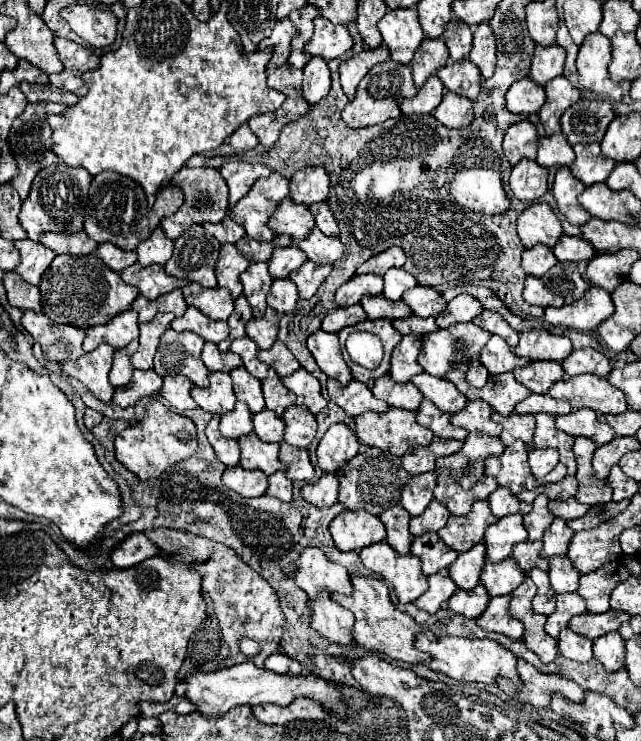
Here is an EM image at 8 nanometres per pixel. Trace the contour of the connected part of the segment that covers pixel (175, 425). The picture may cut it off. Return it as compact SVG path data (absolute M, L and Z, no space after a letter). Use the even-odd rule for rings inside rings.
M152 400L146 408L146 416L142 422L122 430L116 436L116 460L122 462L130 472L138 476L140 482L158 478L166 468L188 460L196 454L196 426L190 418L166 408L162 402Z

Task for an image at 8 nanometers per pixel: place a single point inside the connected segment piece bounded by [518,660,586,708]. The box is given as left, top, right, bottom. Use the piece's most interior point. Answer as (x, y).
(539, 688)

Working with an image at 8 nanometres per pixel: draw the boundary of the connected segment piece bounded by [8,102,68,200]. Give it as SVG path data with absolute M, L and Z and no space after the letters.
M38 102L38 104L28 104L26 110L12 122L12 130L10 130L10 136L8 136L8 144L10 144L10 150L18 162L18 168L20 168L20 174L10 182L14 186L14 190L20 194L22 200L28 198L28 192L30 192L30 186L32 186L32 180L36 178L36 174L46 168L46 166L52 166L58 162L58 156L52 152L52 140L50 140L50 126L46 122L46 114L50 110L66 110L68 106L64 104L54 104L54 102Z

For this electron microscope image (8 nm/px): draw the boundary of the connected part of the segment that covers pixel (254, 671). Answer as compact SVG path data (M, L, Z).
M244 662L244 664L236 664L230 668L222 668L216 672L196 672L196 674L188 674L184 680L186 684L186 692L184 698L190 700L196 710L206 716L206 718L218 718L224 716L230 708L240 706L240 704L250 704L250 706L258 706L258 704L278 704L278 706L288 706L294 698L304 696L310 700L320 702L326 710L338 712L340 716L346 712L344 710L344 700L340 690L334 688L334 684L308 674L308 676L286 676L286 674L276 674L270 672L266 668L256 668L252 662Z

